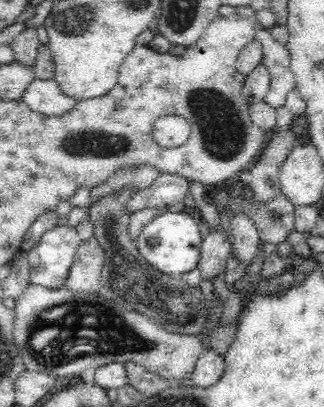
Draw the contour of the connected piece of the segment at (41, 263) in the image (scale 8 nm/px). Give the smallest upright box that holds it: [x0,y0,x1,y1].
[28,224,81,289]

